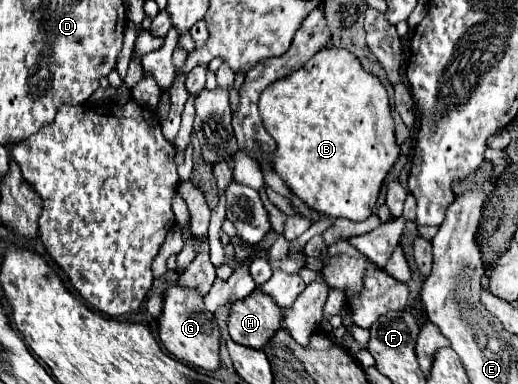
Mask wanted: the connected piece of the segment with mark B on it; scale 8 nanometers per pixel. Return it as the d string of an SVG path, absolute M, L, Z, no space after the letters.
M326 48L314 54L296 74L274 82L260 96L260 116L264 128L276 140L276 174L288 188L312 210L330 218L366 220L378 200L382 182L400 156L394 136L394 118L390 114L388 94L382 82L366 72L360 60L344 48Z

